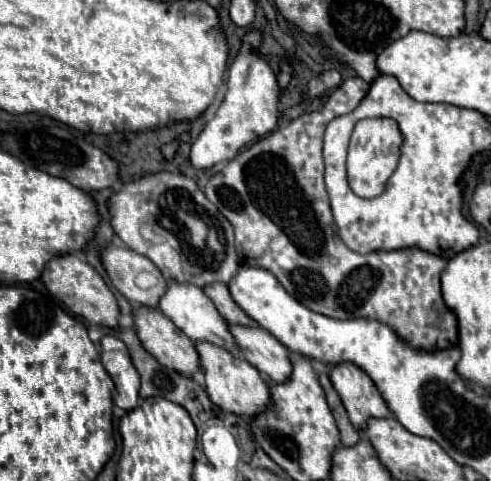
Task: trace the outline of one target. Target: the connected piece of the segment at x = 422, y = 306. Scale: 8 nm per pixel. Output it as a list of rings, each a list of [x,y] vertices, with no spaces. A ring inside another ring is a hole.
[[[353,76],[353,78],[347,78],[341,86],[337,86],[333,90],[333,94],[329,96],[329,100],[325,102],[323,110],[321,112],[309,112],[309,114],[303,114],[299,116],[297,120],[289,122],[287,126],[281,126],[277,128],[273,134],[261,138],[259,142],[251,144],[245,152],[237,154],[237,158],[233,158],[221,172],[217,172],[215,176],[209,178],[207,186],[205,186],[205,196],[219,208],[219,212],[233,224],[233,230],[235,230],[235,246],[237,246],[237,254],[239,254],[239,260],[241,264],[245,266],[259,266],[259,268],[265,268],[269,272],[275,274],[275,278],[281,282],[281,286],[295,298],[299,300],[303,306],[307,306],[309,310],[313,312],[319,312],[319,314],[325,314],[325,316],[331,316],[331,318],[339,318],[339,320],[345,320],[345,318],[373,318],[373,320],[379,320],[387,326],[391,326],[403,340],[411,342],[413,348],[419,348],[419,350],[443,350],[443,348],[451,348],[457,344],[457,318],[455,314],[445,306],[443,298],[441,298],[441,288],[439,288],[439,276],[441,272],[445,270],[445,260],[439,258],[439,256],[433,256],[429,252],[423,252],[419,248],[409,248],[409,250],[393,250],[393,252],[369,252],[369,254],[357,254],[357,252],[351,252],[349,248],[341,246],[337,234],[335,234],[335,224],[333,224],[333,216],[331,216],[331,208],[329,208],[329,198],[327,198],[327,192],[325,192],[325,184],[323,184],[323,134],[325,134],[325,128],[327,124],[335,118],[335,116],[341,116],[341,114],[347,114],[351,110],[355,110],[359,106],[359,102],[365,98],[369,90],[369,84],[365,80],[361,80],[359,76]]]

